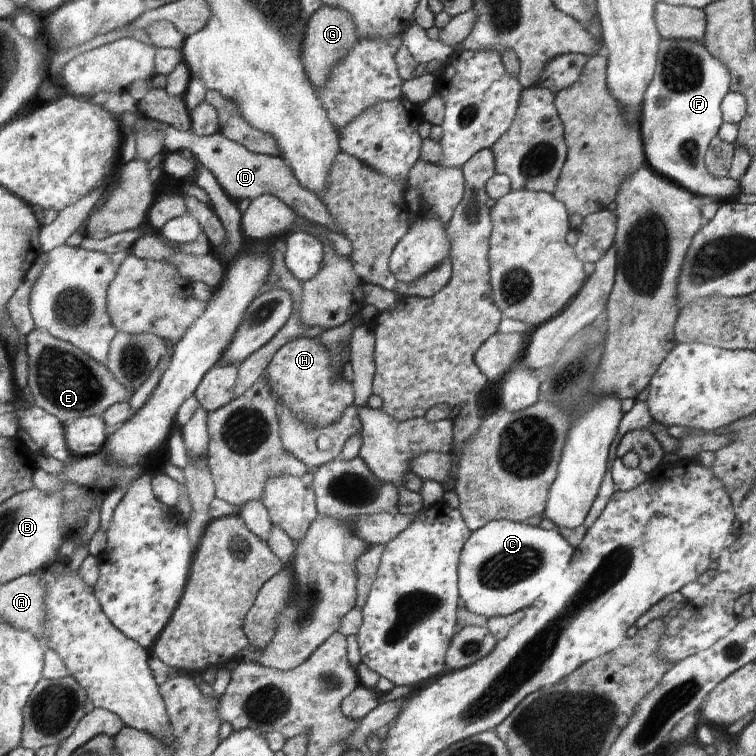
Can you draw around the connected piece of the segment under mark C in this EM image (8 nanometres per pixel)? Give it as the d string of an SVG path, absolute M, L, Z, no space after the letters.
M492 520L471 532L459 556L459 589L464 608L478 616L514 615L515 612L540 604L560 576L572 568L576 547L572 547L557 529L544 529L509 520Z

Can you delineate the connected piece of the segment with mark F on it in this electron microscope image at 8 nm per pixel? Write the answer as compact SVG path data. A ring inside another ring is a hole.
M660 40L652 88L641 112L644 124L639 126L646 162L674 183L701 196L733 200L740 193L740 181L726 176L716 178L708 172L706 152L723 123L722 102L731 86L726 64L708 52L698 40Z

